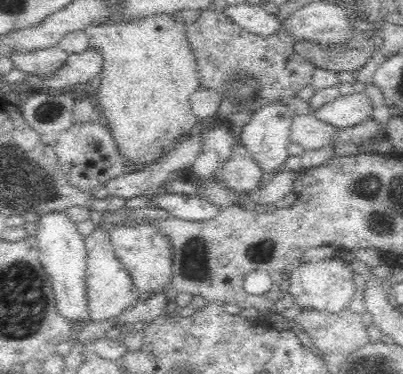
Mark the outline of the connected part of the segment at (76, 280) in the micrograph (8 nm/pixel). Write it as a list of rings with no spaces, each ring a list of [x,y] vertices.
[[[66,212],[38,216],[35,224],[39,259],[48,273],[52,289],[56,294],[56,308],[72,327],[85,327],[90,319],[90,313],[88,313],[88,297],[86,297],[87,254],[83,236],[78,232],[77,224],[66,217]]]

